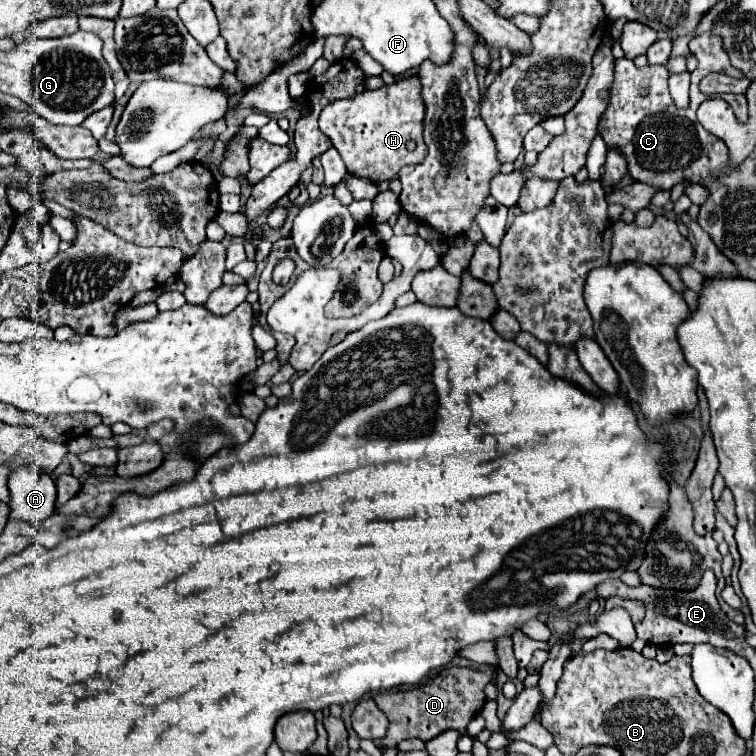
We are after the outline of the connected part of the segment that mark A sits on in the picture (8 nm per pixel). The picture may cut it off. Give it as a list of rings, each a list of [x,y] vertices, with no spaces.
[[[32,467],[12,471],[10,489],[10,519],[42,525],[56,511],[56,485],[50,475],[42,475]]]

